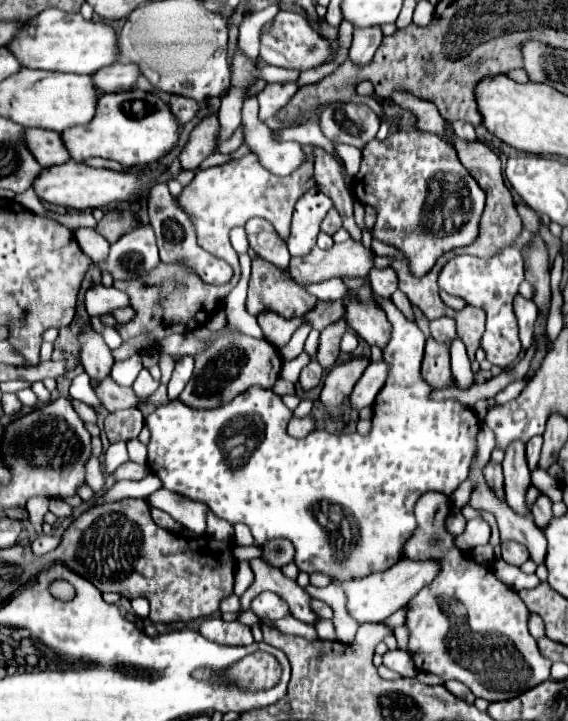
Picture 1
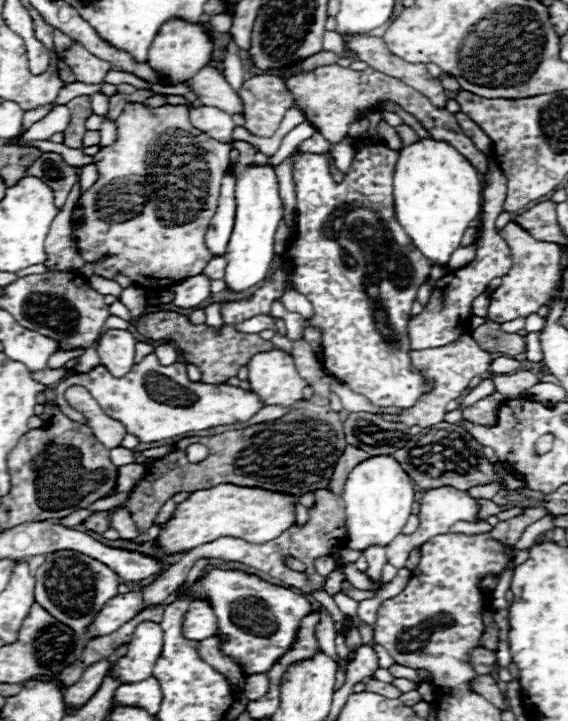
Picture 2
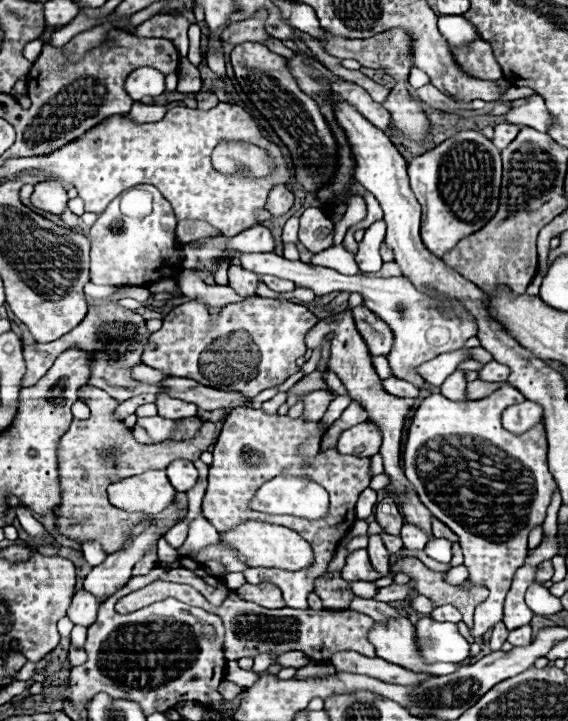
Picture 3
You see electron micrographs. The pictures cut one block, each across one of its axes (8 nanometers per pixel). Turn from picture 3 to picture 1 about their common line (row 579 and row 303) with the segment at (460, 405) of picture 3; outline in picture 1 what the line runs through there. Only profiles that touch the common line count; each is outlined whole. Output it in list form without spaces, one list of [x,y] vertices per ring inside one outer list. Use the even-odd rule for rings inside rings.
[[[522,228],[520,236],[514,240],[512,246],[502,248],[498,254],[490,258],[478,258],[478,256],[456,256],[452,258],[440,272],[438,284],[448,294],[456,294],[464,298],[470,306],[476,306],[486,312],[486,332],[482,336],[482,348],[486,350],[486,358],[496,366],[506,366],[518,360],[518,354],[522,352],[520,340],[518,340],[518,324],[512,310],[514,296],[518,294],[518,286],[524,280],[524,256],[522,250],[532,242],[532,232]]]

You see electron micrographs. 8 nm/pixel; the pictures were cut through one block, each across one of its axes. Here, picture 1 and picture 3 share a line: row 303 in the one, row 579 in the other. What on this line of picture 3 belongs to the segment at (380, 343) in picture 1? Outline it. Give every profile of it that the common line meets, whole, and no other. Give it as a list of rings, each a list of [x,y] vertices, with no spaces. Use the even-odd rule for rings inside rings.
[[[366,548],[354,550],[354,552],[346,558],[346,566],[342,568],[342,578],[348,580],[348,582],[354,582],[354,580],[374,582],[374,580],[380,578],[380,574],[378,574],[376,570],[372,570],[372,566],[370,566]]]

